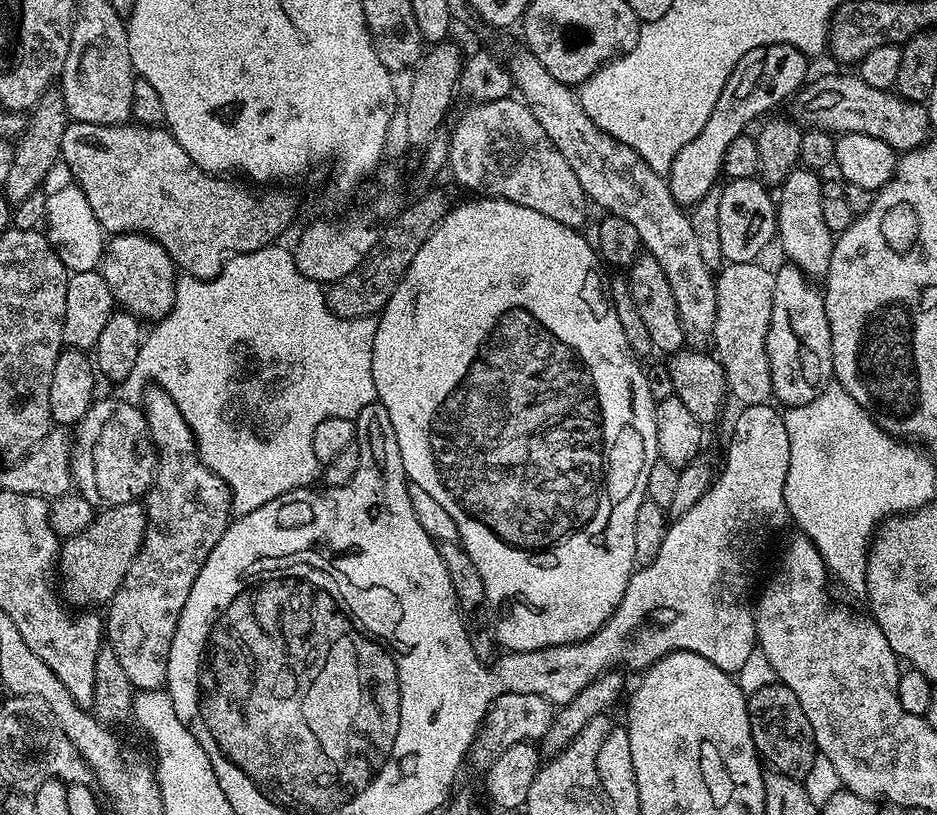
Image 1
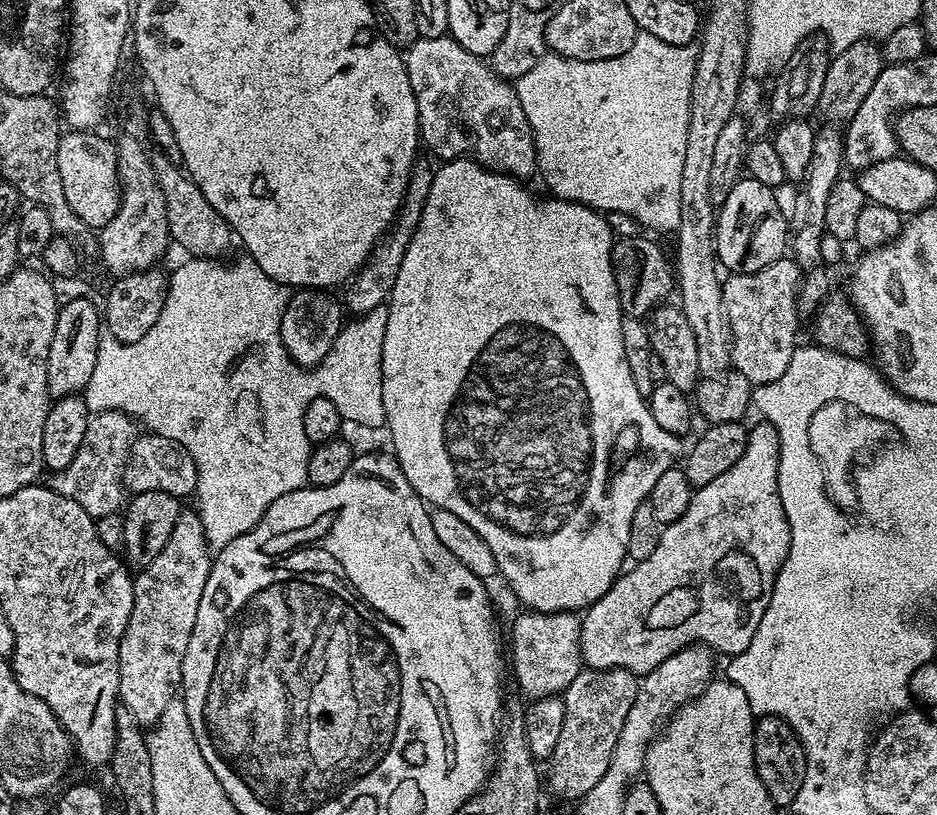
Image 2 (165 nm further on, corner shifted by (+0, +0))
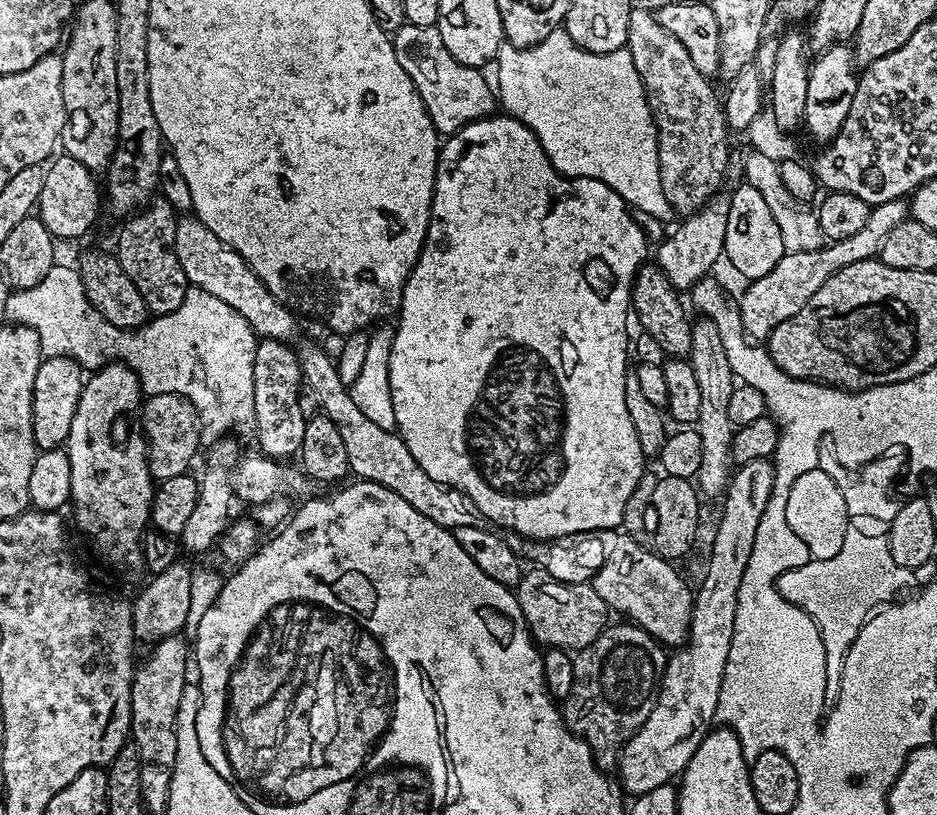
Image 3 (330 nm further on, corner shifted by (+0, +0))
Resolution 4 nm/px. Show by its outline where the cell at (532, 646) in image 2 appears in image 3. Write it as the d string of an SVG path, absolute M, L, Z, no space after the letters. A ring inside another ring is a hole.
M537 566L532 570L521 575L520 583L514 589L518 606L522 606L522 614L532 631L532 639L545 649L562 648L569 654L590 646L590 642L601 636L610 623L610 609L606 602L595 593L591 583L567 584Z

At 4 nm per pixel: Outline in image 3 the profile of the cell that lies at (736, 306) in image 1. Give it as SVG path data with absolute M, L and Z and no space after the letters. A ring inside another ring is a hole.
M903 199L882 202L872 208L870 218L866 218L866 226L862 226L858 234L829 243L818 250L785 252L770 274L762 274L762 278L751 281L748 289L738 296L745 334L756 342L767 341L774 326L778 326L778 322L786 322L786 318L794 318L794 314L798 314L798 310L802 310L802 306L814 298L814 290L818 290L826 278L833 276L842 266L850 266L850 262L873 259L879 253L882 242L886 242L886 234L901 224L909 212L909 205Z

